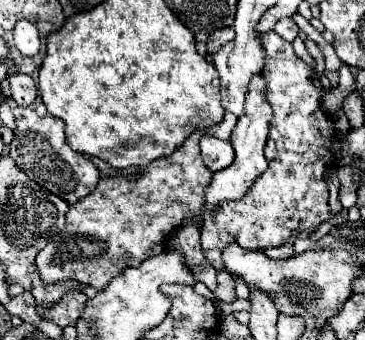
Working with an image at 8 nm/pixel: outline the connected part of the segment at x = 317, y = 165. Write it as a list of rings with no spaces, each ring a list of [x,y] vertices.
[[[275,32],[261,34],[265,46],[265,68],[261,76],[267,86],[267,100],[273,108],[269,122],[269,136],[264,148],[269,168],[249,194],[235,202],[225,202],[211,214],[205,214],[201,224],[203,254],[215,270],[223,268],[222,253],[225,246],[237,242],[245,250],[263,250],[267,246],[283,246],[295,232],[317,228],[331,220],[335,214],[329,210],[329,192],[323,180],[325,170],[335,166],[333,142],[337,138],[335,124],[321,108],[323,90],[313,86],[309,74],[311,66],[297,58],[293,46],[279,38]]]

